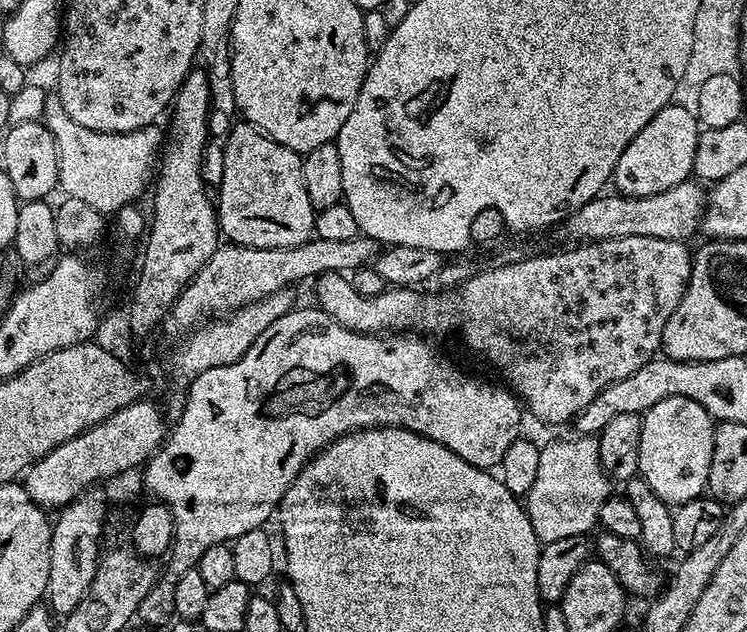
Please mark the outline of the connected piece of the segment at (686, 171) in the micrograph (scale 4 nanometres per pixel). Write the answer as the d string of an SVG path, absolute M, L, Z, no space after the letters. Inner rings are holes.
M672 103L658 110L658 114L638 130L626 150L622 150L622 158L618 158L616 169L612 171L611 183L616 184L615 191L621 196L662 194L662 190L670 190L670 186L678 186L678 182L689 179L701 131L702 125L694 113Z

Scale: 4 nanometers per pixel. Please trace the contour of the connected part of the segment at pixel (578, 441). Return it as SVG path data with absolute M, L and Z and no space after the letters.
M572 434L569 440L552 440L546 443L540 449L540 457L538 458L538 474L534 477L534 486L530 486L526 497L526 511L530 518L530 526L534 526L534 534L540 539L541 545L550 542L558 542L558 538L570 538L571 536L584 536L593 527L598 524L598 510L602 510L602 502L606 502L606 498L610 494L610 481L608 475L604 472L604 467L600 461L600 441L592 434Z

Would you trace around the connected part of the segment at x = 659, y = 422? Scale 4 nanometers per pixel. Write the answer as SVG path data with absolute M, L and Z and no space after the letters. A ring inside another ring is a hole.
M675 396L658 402L642 416L642 442L638 442L639 476L670 506L705 495L714 450L714 421L705 408L690 398Z

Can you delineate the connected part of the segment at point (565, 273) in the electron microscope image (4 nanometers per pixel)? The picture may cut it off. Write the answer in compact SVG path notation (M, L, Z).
M631 236L630 238L614 238L613 240L594 240L591 242L580 242L575 246L568 246L568 249L565 252L548 252L545 256L539 256L539 254L533 254L531 256L527 256L525 260L522 262L514 262L510 266L498 266L497 268L493 268L491 266L485 267L486 270L478 270L474 273L473 276L469 276L467 278L461 279L461 284L457 286L457 288L452 288L449 292L420 292L424 290L417 290L415 287L410 288L402 288L402 287L391 287L386 288L384 292L380 295L372 295L366 296L360 294L358 291L354 290L354 286L351 281L343 274L339 272L327 272L326 274L317 277L313 287L316 292L316 300L315 303L317 307L320 307L324 313L327 314L328 317L334 318L336 322L340 326L345 326L346 329L354 330L358 333L368 333L371 332L373 334L382 334L385 332L401 332L404 334L423 334L425 337L433 338L432 336L448 336L451 332L457 332L458 335L464 339L464 344L469 348L472 352L481 352L482 355L485 356L486 359L489 360L490 363L496 367L496 372L501 376L499 379L503 381L505 385L511 391L516 393L517 399L523 404L523 407L538 420L546 423L546 424L564 424L566 422L571 423L577 416L578 413L581 412L586 406L590 404L598 396L598 394L606 388L606 386L613 384L616 381L622 381L623 378L628 378L630 374L634 374L635 370L640 370L642 366L646 364L646 362L652 360L661 349L661 334L662 330L665 329L665 323L670 318L670 314L674 314L674 310L678 306L678 302L682 302L682 294L686 294L686 286L690 282L690 270L692 269L692 258L694 255L693 249L689 245L685 243L683 240L671 240L670 238L638 238L637 236Z

